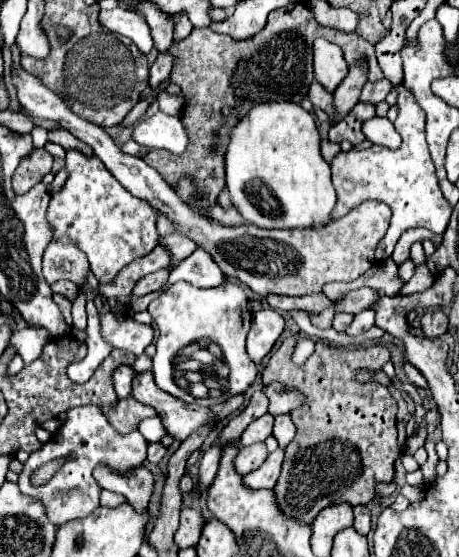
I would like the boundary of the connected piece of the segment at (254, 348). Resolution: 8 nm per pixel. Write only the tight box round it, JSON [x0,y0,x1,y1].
[246,309,284,365]

